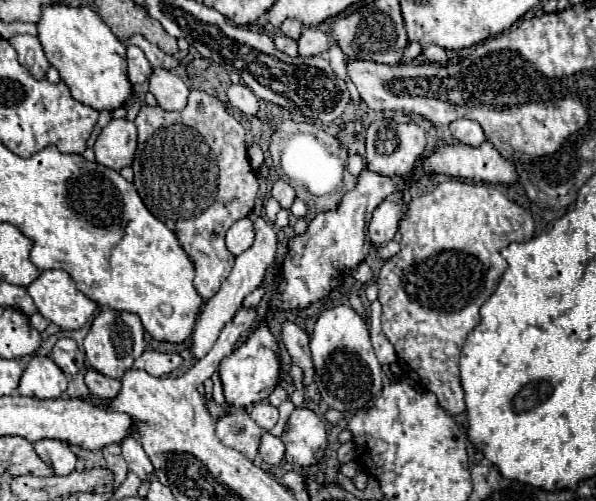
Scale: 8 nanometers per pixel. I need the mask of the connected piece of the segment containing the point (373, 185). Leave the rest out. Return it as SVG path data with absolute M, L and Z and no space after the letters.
M363 169L363 173L357 177L357 185L343 195L337 209L317 213L305 235L297 235L289 241L289 253L281 269L279 293L271 305L293 311L305 309L337 287L339 275L345 269L357 267L367 257L371 245L365 245L365 239L371 213L393 193L401 193L401 179L389 179L385 175L377 175L375 171Z

